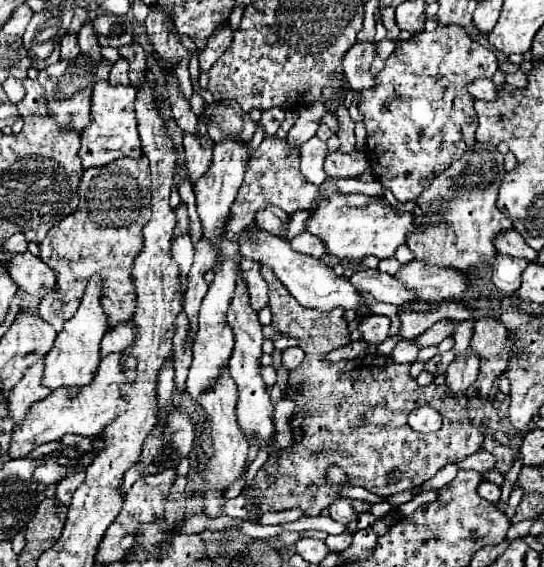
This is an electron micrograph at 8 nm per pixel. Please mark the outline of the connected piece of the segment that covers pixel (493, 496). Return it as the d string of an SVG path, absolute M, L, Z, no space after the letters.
M487 480L481 482L481 486L477 488L477 492L479 492L481 498L485 498L485 500L489 500L493 504L497 504L499 502L499 496L501 496L501 488L495 486L493 482L487 482Z

